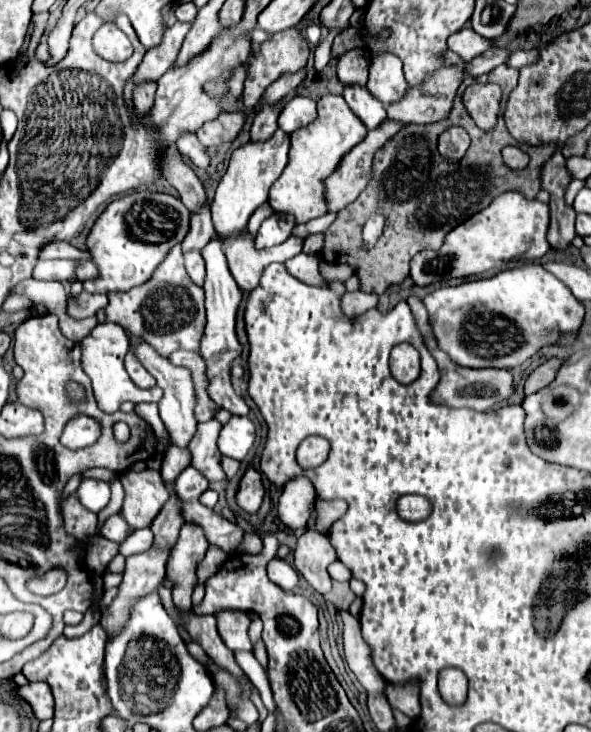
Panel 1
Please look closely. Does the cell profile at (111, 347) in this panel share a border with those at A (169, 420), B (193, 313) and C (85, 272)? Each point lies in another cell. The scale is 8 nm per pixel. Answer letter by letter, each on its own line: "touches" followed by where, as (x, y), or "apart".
A: touches (162, 393)
B: touches (117, 324)
C: apart

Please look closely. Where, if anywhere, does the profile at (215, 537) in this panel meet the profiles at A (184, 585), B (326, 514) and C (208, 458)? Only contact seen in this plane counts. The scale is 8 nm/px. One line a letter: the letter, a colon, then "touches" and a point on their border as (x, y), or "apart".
A: touches (201, 528)
B: apart
C: apart

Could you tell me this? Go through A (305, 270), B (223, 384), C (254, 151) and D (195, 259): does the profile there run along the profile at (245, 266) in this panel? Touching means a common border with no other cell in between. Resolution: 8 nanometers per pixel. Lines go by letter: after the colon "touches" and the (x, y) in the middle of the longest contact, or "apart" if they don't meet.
A: touches (293, 256)
B: touches (229, 267)
C: touches (234, 232)
D: apart

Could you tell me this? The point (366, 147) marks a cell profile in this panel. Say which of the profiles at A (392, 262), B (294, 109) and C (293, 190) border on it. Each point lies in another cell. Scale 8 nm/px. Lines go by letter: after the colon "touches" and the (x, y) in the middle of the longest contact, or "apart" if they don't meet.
A: touches (371, 170)
B: apart
C: touches (336, 168)

